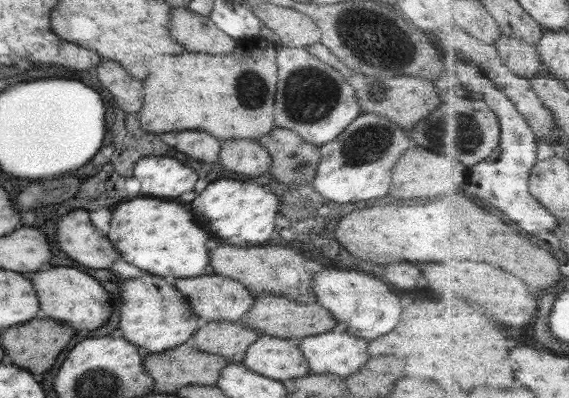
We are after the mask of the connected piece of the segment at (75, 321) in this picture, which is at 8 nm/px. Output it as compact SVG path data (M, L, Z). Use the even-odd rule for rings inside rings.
M56 266L48 272L36 272L30 282L36 290L38 304L40 304L40 310L44 312L44 316L66 322L74 330L94 330L94 328L102 326L110 314L108 294L94 278L90 278L84 272L78 272L78 270L66 268L66 266Z

